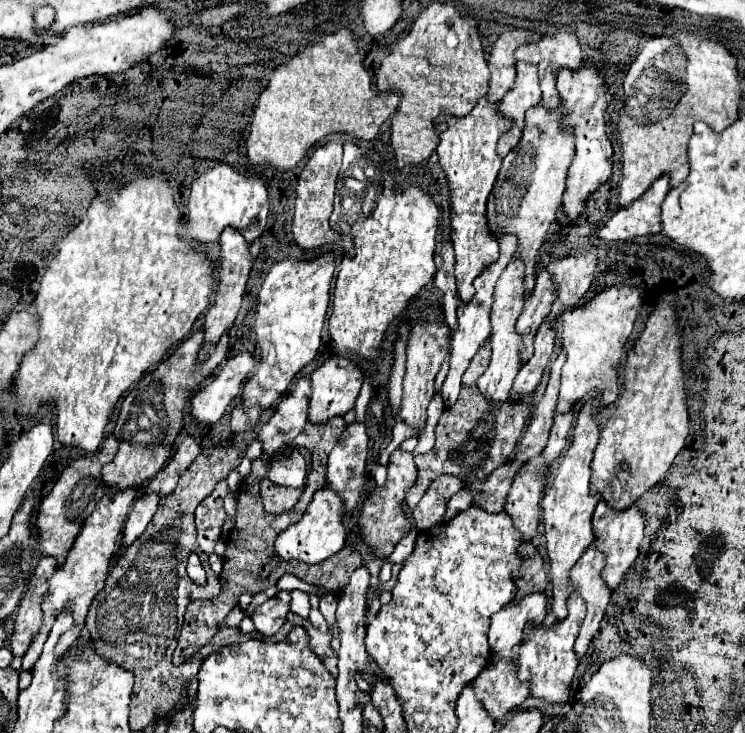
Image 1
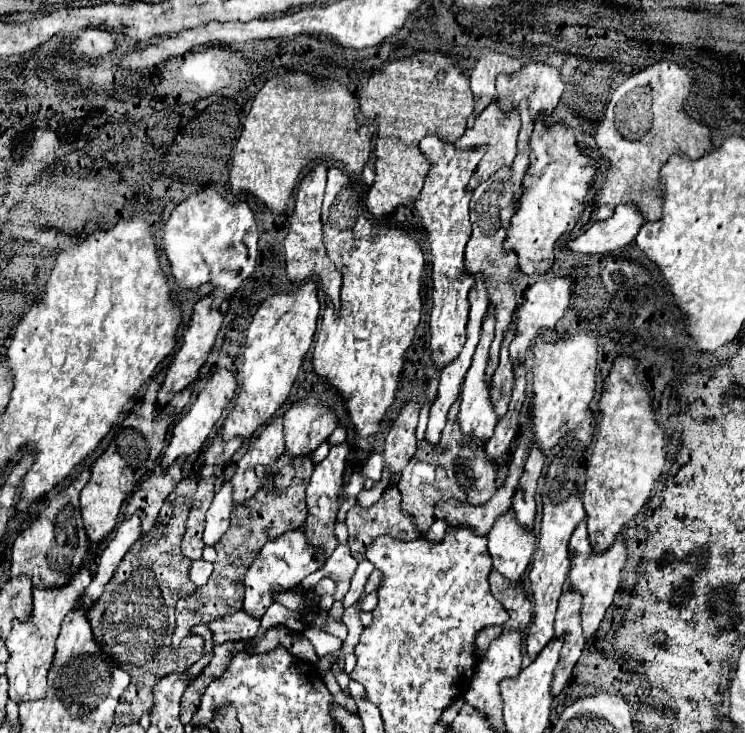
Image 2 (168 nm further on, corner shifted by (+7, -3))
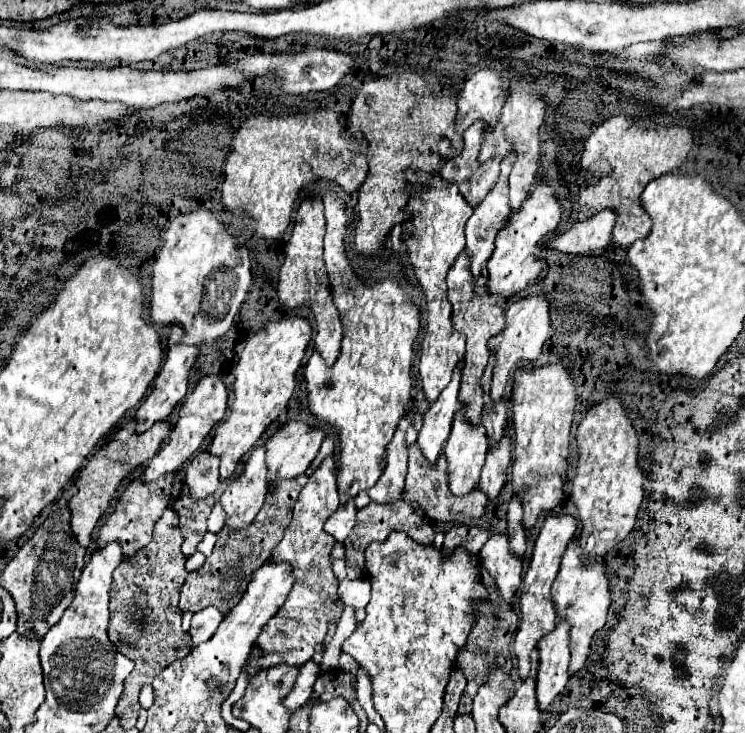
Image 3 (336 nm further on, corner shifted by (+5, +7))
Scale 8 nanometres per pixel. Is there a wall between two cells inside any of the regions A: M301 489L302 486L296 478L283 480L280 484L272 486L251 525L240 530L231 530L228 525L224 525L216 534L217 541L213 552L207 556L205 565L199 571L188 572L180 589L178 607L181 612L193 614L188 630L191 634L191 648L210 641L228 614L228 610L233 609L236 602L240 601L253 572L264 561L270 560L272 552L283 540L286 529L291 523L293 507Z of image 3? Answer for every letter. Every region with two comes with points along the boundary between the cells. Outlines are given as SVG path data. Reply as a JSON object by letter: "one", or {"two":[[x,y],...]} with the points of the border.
{"A":{"two":[[226,613],[214,605],[208,605],[193,614]]}}

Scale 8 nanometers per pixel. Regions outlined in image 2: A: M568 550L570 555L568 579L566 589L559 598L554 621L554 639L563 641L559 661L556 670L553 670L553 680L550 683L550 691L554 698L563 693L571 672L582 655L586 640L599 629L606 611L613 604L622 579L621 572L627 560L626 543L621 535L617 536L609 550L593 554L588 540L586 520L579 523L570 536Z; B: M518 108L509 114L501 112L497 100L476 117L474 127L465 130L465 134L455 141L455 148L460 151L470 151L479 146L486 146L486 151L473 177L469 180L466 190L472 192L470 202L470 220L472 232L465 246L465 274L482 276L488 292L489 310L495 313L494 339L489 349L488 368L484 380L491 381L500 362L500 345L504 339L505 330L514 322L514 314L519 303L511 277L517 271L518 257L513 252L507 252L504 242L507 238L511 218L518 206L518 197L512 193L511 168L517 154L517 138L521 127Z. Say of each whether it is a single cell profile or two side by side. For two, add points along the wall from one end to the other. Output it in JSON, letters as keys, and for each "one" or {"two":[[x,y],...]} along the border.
{"A":{"two":[[566,589],[574,590],[581,598],[580,627],[585,640]]},"B":{"two":[[509,167],[502,167],[472,192]]}}

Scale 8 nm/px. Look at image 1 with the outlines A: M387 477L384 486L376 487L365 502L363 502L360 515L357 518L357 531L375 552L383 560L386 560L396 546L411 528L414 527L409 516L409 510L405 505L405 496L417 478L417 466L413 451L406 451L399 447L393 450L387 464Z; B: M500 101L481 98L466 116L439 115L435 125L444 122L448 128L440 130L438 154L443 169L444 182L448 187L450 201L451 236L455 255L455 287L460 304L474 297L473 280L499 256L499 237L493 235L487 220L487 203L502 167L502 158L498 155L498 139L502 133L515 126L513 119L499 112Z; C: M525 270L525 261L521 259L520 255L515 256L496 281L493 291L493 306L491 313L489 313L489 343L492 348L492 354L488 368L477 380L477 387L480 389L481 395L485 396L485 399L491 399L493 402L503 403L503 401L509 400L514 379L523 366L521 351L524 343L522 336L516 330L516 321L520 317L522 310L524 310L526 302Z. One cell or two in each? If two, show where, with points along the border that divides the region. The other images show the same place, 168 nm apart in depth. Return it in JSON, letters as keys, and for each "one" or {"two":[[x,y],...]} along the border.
{"A":"one","B":"one","C":"one"}

